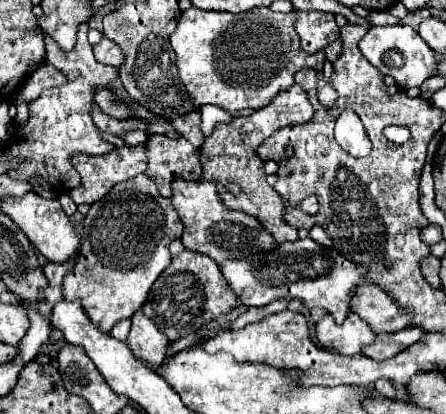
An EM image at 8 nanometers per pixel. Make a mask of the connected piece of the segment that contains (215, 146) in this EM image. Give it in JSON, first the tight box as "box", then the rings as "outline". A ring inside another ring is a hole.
{"box":[201,83,313,243],"outline":[[[297,83],[279,93],[267,107],[251,113],[249,117],[237,117],[231,123],[217,123],[213,133],[209,137],[205,137],[205,143],[201,145],[201,163],[203,163],[203,175],[201,181],[219,181],[219,191],[223,197],[223,203],[231,209],[241,209],[253,217],[257,217],[267,231],[273,233],[277,243],[285,243],[285,241],[295,241],[297,239],[297,229],[289,227],[283,221],[283,213],[287,209],[285,199],[265,181],[265,161],[259,157],[257,149],[259,145],[271,137],[277,129],[287,127],[287,125],[301,125],[305,121],[311,121],[313,117],[313,107],[309,103],[307,93],[303,91],[303,87],[299,87]],[[225,183],[237,183],[241,185],[243,193],[239,197],[231,197],[229,193],[225,193]]]}

